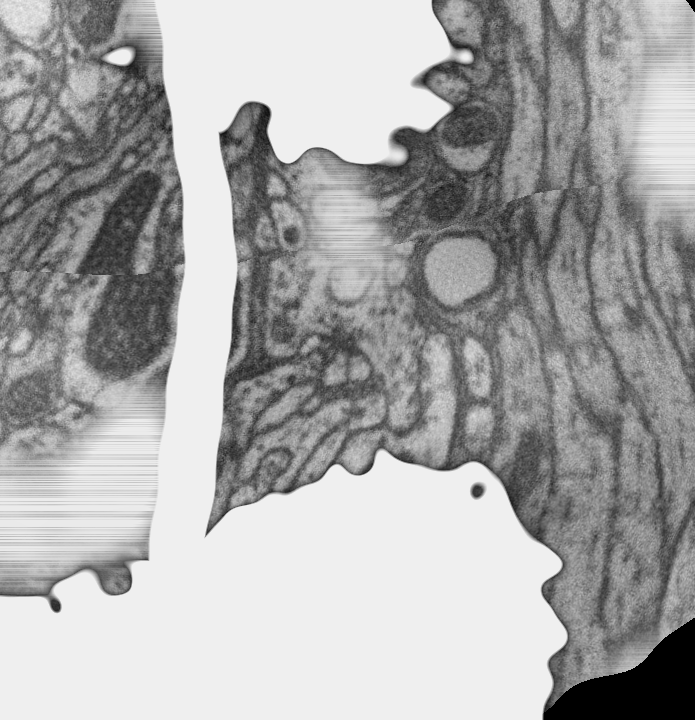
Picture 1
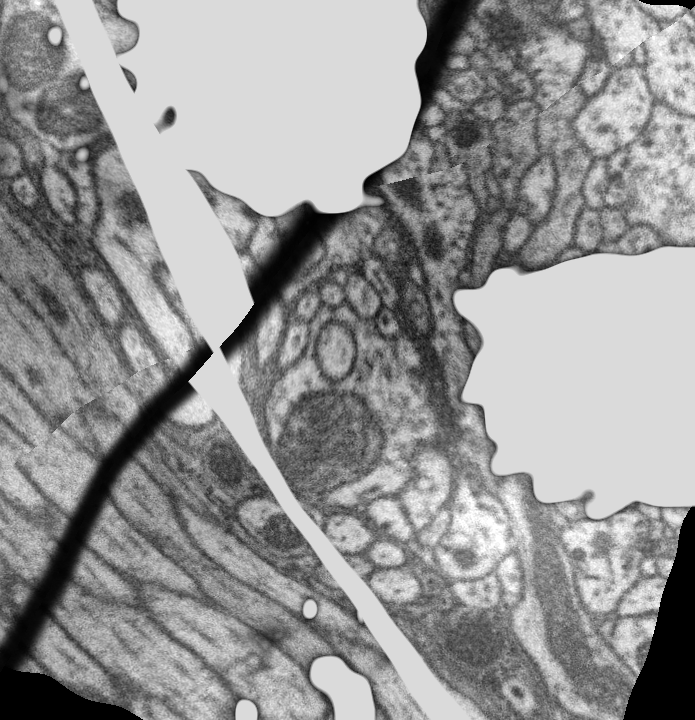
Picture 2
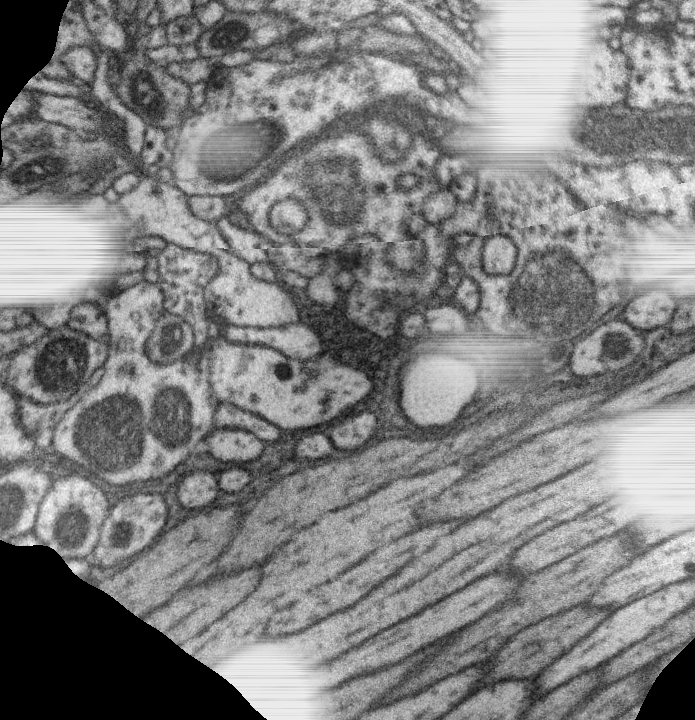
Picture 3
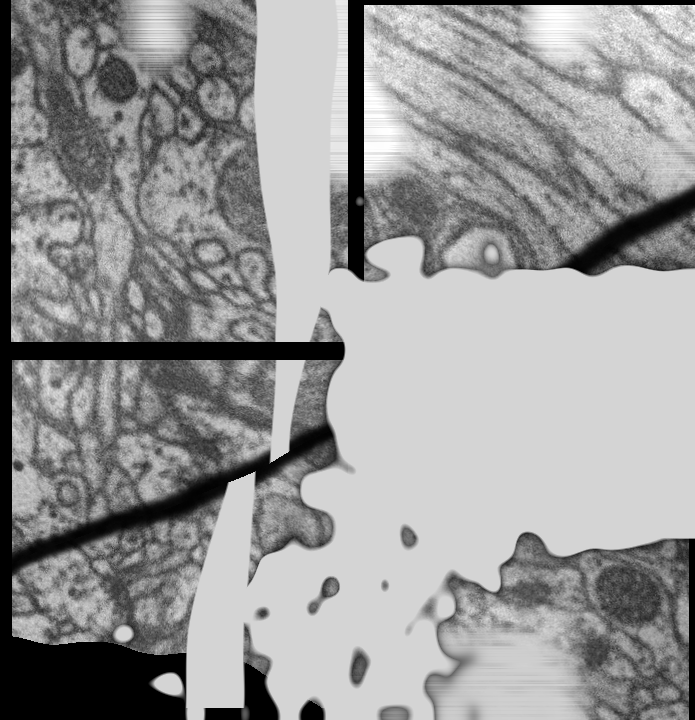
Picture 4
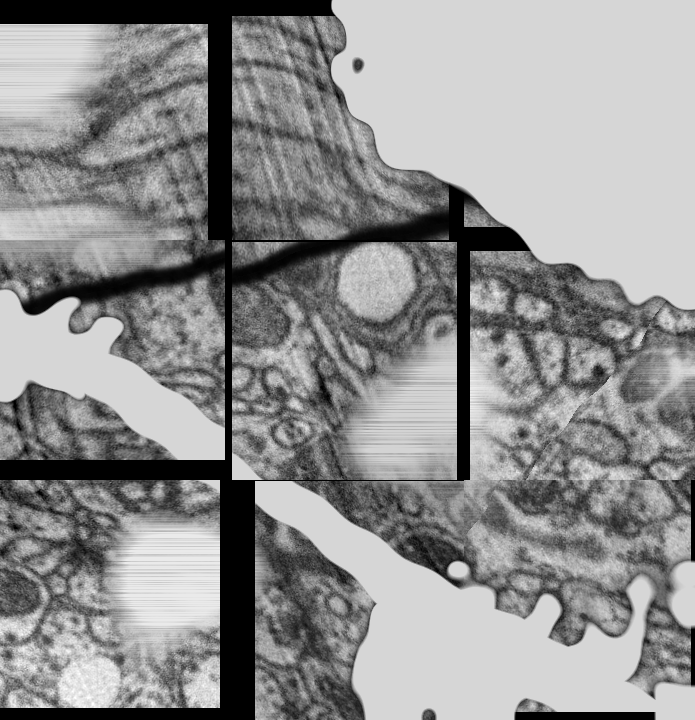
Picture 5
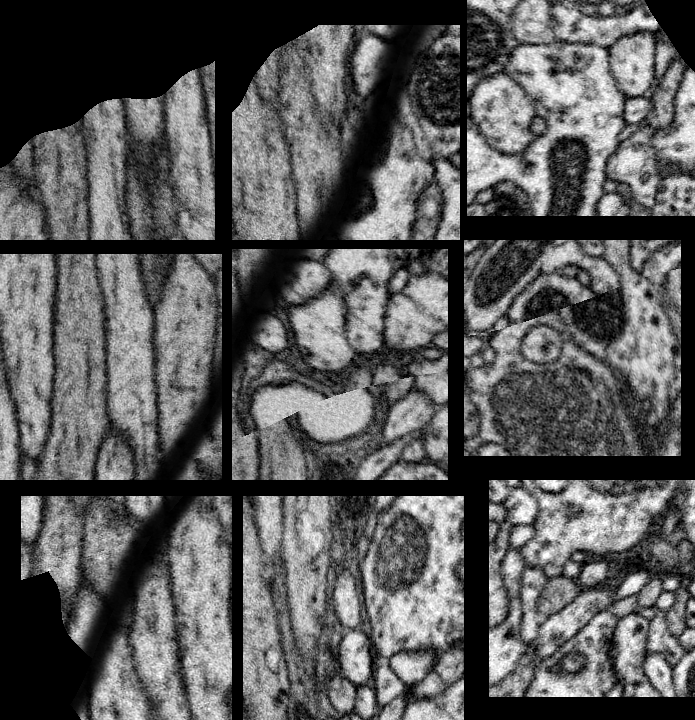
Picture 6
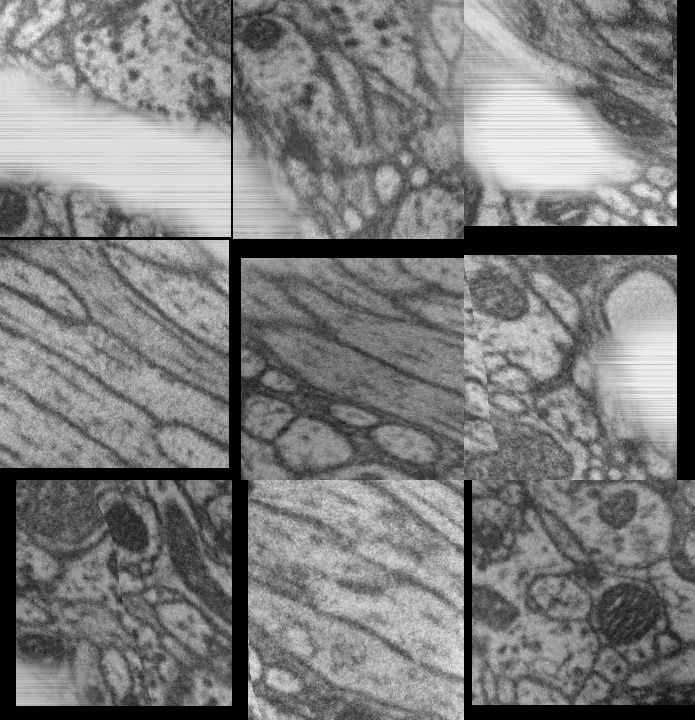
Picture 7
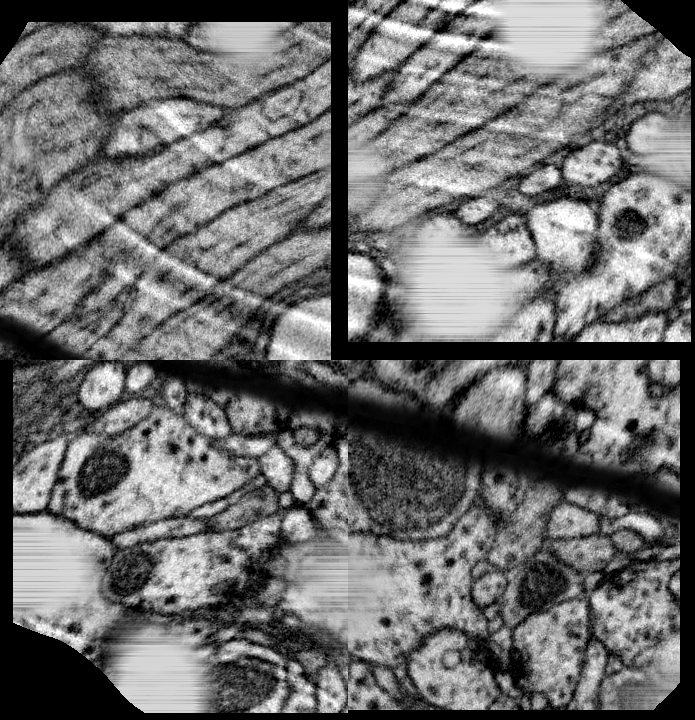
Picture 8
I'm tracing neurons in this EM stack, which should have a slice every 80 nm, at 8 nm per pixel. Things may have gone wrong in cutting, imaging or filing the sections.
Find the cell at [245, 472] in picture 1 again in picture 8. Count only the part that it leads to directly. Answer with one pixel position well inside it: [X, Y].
[493, 415]

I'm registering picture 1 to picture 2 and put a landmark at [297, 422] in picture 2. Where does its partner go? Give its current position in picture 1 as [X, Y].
[380, 190]

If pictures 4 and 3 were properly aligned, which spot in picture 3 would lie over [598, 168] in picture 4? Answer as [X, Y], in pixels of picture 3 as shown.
[459, 526]

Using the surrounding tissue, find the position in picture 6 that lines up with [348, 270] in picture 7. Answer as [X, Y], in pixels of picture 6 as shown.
[214, 345]

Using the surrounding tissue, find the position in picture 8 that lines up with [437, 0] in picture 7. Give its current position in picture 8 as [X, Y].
[175, 408]

